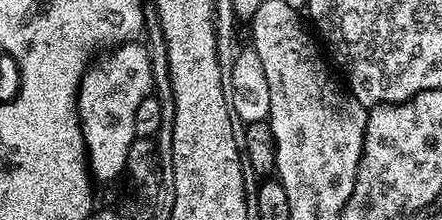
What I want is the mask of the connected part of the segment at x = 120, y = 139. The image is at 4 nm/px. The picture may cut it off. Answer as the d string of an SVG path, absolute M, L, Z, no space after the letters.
M136 40L112 46L102 52L102 57L98 56L81 76L81 87L77 91L77 116L81 118L89 172L97 183L113 181L125 173L127 151L131 151L131 143L137 137L135 110L145 97L154 92L153 61L141 44L140 40Z

